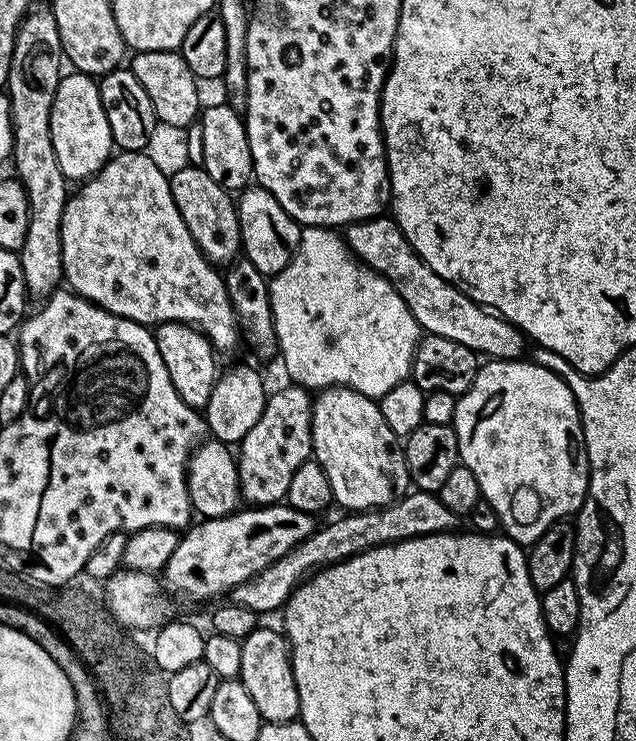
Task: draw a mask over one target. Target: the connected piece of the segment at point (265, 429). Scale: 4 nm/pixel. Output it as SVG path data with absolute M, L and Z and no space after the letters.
M303 386L287 387L278 389L276 393L273 391L267 397L261 418L238 444L236 469L240 479L240 494L252 506L267 506L283 501L290 490L290 478L294 478L294 470L298 470L298 466L312 456L313 393Z

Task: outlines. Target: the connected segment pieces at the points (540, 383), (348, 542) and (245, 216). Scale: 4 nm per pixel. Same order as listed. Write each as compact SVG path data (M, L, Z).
M528 358L518 360L489 359L487 362L481 363L480 369L476 371L474 382L458 397L456 413L451 425L456 429L460 463L467 466L474 474L474 478L478 478L481 497L493 507L494 514L497 515L499 520L499 527L517 544L530 546L535 540L542 538L542 534L546 534L546 530L550 530L550 526L554 526L560 520L575 517L584 505L585 500L588 499L588 455L584 445L580 408L576 404L570 386L566 386L563 376L554 374L548 368L533 364L531 359Z
M409 491L392 504L383 508L366 508L362 512L340 514L337 520L332 520L328 525L317 527L294 550L282 554L278 562L270 562L266 570L257 576L251 576L246 582L234 586L230 593L231 603L246 606L246 610L257 614L283 609L289 597L296 589L297 584L308 579L314 572L329 564L337 564L349 560L359 552L377 548L383 544L397 544L410 538L419 536L433 536L439 532L451 532L457 527L458 517L453 514L445 504L440 501L439 495L434 492Z
M249 186L239 193L235 201L237 218L240 220L240 246L243 259L254 262L258 270L265 274L282 271L295 254L300 241L301 225L297 224L282 206L278 206L278 198L265 188Z

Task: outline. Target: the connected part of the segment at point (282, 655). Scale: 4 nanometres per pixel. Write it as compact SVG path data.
M257 626L242 641L242 666L238 679L246 686L254 706L258 706L261 721L269 724L290 724L300 715L298 686L294 682L292 654L283 631Z

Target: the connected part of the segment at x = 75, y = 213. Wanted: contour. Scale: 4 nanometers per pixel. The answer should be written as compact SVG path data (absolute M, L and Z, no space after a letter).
M117 151L109 159L107 164L100 167L100 171L94 176L89 176L87 180L79 185L80 188L71 193L68 198L68 205L62 214L62 266L64 267L64 280L67 287L75 292L77 296L86 298L91 304L96 304L99 308L121 316L127 320L133 320L145 326L155 326L158 324L169 324L178 322L179 324L189 324L191 328L197 328L201 334L212 343L213 349L217 353L223 354L238 344L238 329L236 326L236 315L232 309L232 303L228 297L228 291L224 285L224 278L221 269L212 264L201 252L194 238L187 229L186 222L174 202L174 194L171 193L169 177L164 176L158 170L154 162L148 156L147 151L142 152L122 152Z

